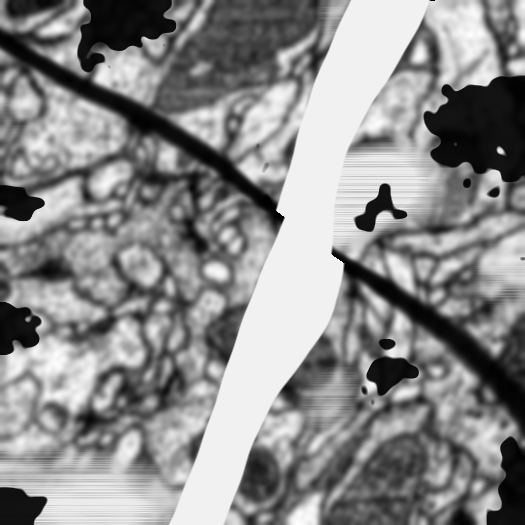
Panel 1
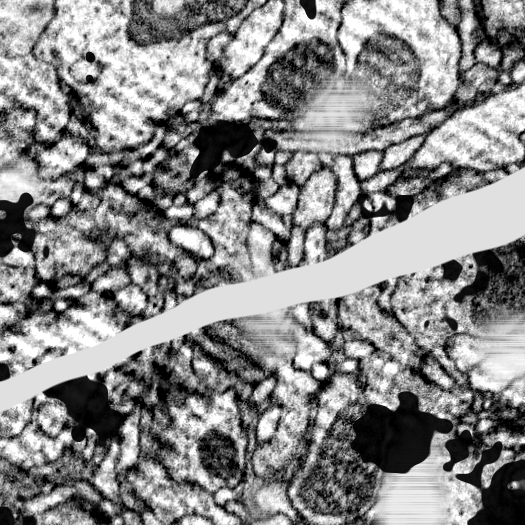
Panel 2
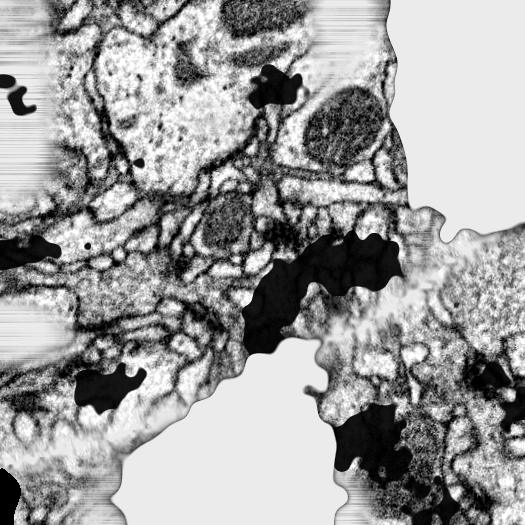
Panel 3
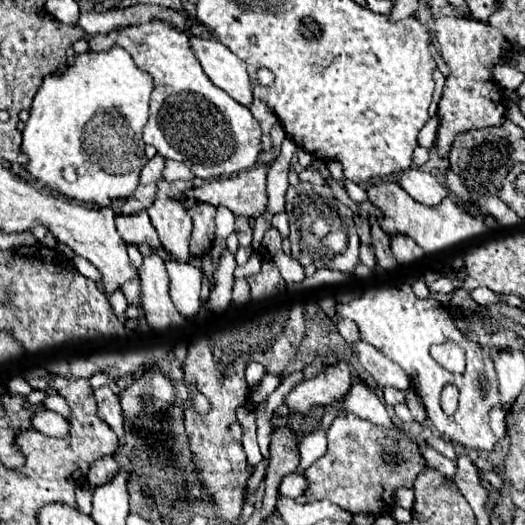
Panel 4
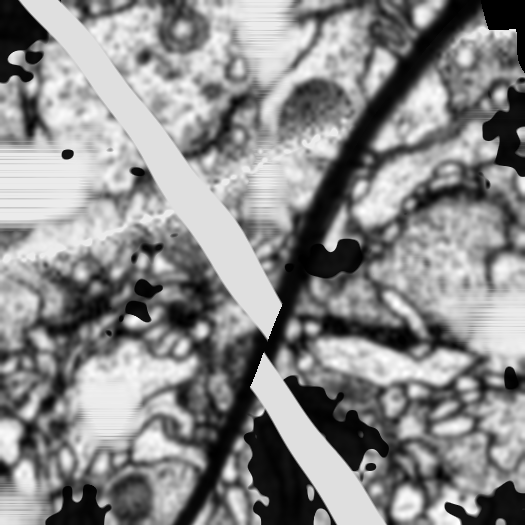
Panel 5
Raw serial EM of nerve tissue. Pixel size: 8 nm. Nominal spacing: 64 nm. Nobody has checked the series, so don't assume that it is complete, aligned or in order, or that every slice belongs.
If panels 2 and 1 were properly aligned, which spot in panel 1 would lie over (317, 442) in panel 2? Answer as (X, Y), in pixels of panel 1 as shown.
(356, 470)

